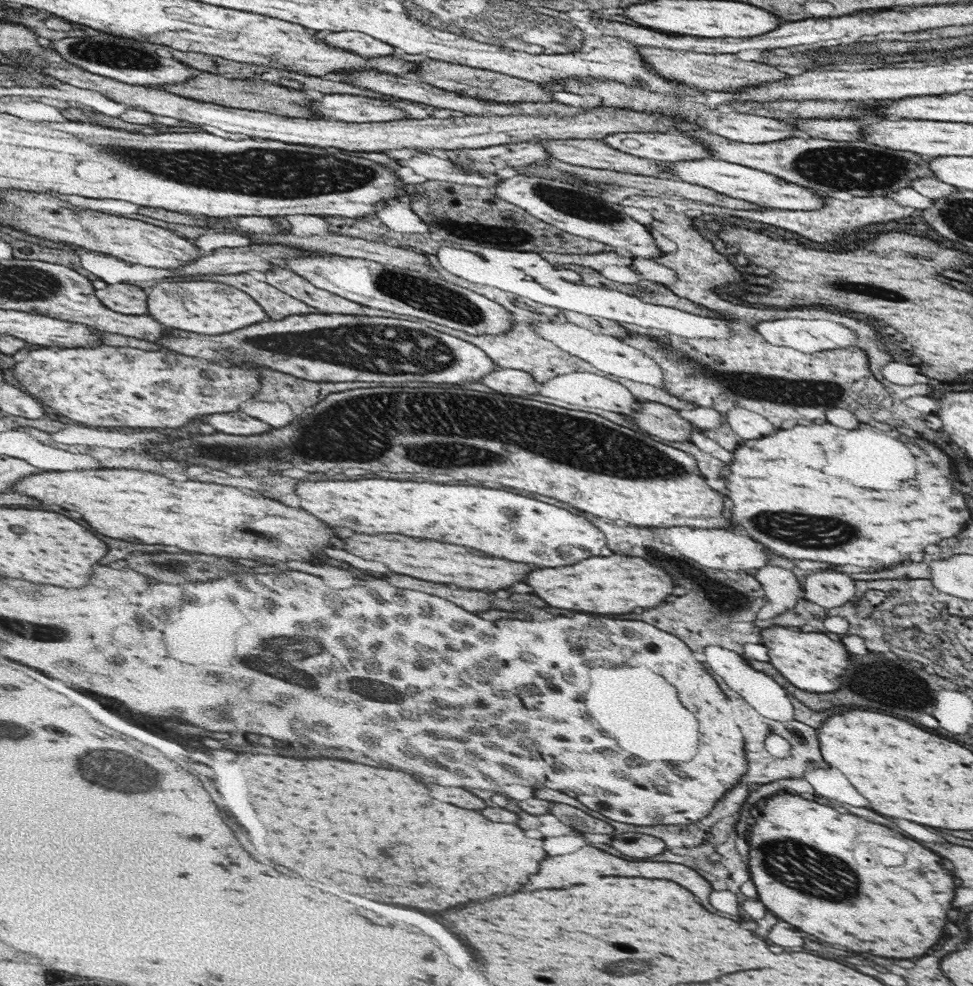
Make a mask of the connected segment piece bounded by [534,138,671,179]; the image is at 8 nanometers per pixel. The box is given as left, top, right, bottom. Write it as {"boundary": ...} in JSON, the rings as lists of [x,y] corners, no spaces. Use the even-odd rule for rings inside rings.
{"boundary":[[[590,138],[578,139],[554,139],[554,140],[535,140],[534,143],[542,143],[551,158],[573,164],[574,166],[586,166],[588,168],[597,168],[604,170],[613,170],[614,172],[625,172],[637,175],[660,177],[663,179],[670,178],[669,164],[667,162],[657,162],[622,152],[617,148],[611,147],[601,140]]]}

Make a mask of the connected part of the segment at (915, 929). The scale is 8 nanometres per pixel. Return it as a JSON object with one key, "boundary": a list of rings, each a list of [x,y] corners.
{"boundary":[[[778,793],[776,796],[766,800],[764,814],[759,816],[754,824],[751,824],[747,840],[748,856],[750,856],[750,860],[748,860],[749,873],[758,890],[758,898],[766,904],[766,908],[770,912],[774,912],[784,922],[796,926],[798,930],[808,932],[808,934],[816,936],[818,940],[824,940],[824,942],[830,942],[830,944],[840,944],[840,946],[846,946],[846,948],[856,950],[856,952],[874,952],[876,956],[884,956],[884,958],[924,956],[924,954],[928,954],[932,950],[934,944],[940,942],[940,936],[942,936],[944,924],[946,924],[946,912],[952,908],[952,900],[954,900],[954,882],[952,882],[950,870],[940,866],[940,856],[932,854],[930,850],[926,850],[918,842],[914,842],[910,838],[904,838],[902,834],[898,834],[898,832],[894,832],[894,830],[890,830],[886,826],[868,822],[868,820],[864,820],[860,816],[840,814],[838,810],[834,810],[830,806],[824,806],[824,804],[818,804],[818,802],[812,802],[812,800],[808,802],[808,800],[800,798],[800,796],[786,793]]]}

